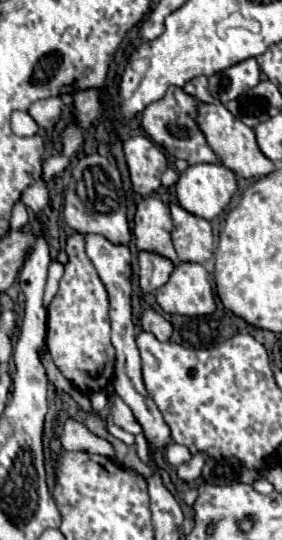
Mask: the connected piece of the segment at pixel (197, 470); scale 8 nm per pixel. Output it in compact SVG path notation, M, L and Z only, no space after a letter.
M193 455L193 459L181 467L177 467L177 475L181 481L195 481L201 475L203 463L207 461L207 455Z

